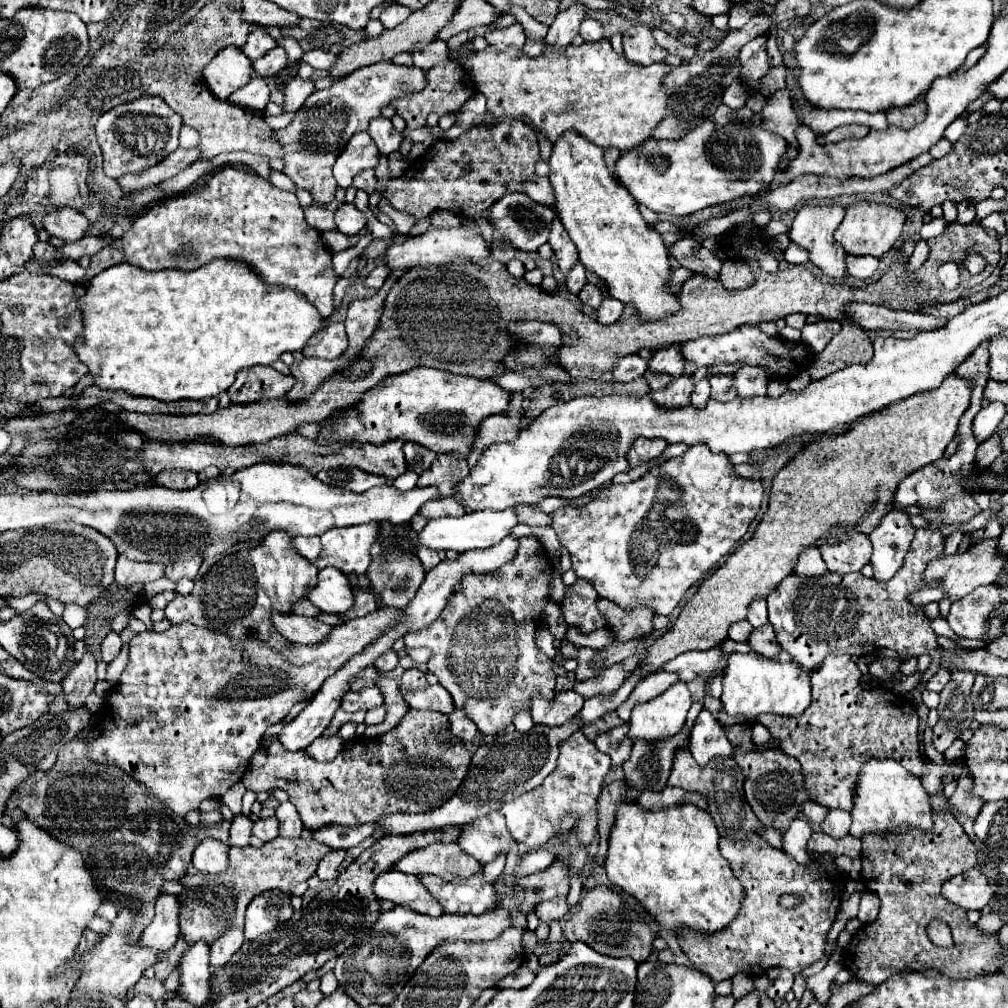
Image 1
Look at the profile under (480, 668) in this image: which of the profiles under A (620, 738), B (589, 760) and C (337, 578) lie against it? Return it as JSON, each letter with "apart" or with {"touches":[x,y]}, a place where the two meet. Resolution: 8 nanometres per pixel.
{"A":"apart","B":"apart","C":"apart"}

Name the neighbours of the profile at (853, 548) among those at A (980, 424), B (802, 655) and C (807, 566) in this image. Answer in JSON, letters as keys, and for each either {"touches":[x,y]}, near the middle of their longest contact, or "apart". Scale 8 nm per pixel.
{"A":"apart","B":{"touches":[843,575]},"C":{"touches":[823,559]}}

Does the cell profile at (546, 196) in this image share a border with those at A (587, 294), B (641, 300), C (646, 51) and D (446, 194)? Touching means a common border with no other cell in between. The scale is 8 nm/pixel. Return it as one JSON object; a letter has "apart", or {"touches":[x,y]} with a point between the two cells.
{"A":"apart","B":{"touches":[552,190]},"C":"apart","D":{"touches":[525,182]}}

